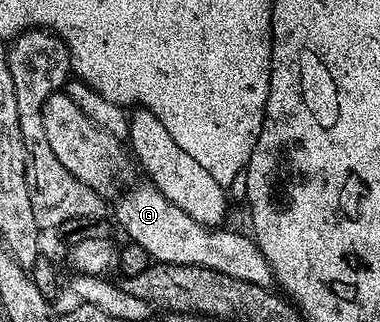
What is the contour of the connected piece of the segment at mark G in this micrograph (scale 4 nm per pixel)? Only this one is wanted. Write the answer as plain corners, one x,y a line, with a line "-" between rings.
151,184
129,190
117,202
117,222
125,229
125,238
142,246
154,263
166,262
176,266
206,266
235,280
272,287
275,279
263,252
252,237
244,238
226,228
206,228
199,225
183,208
175,208
163,192

